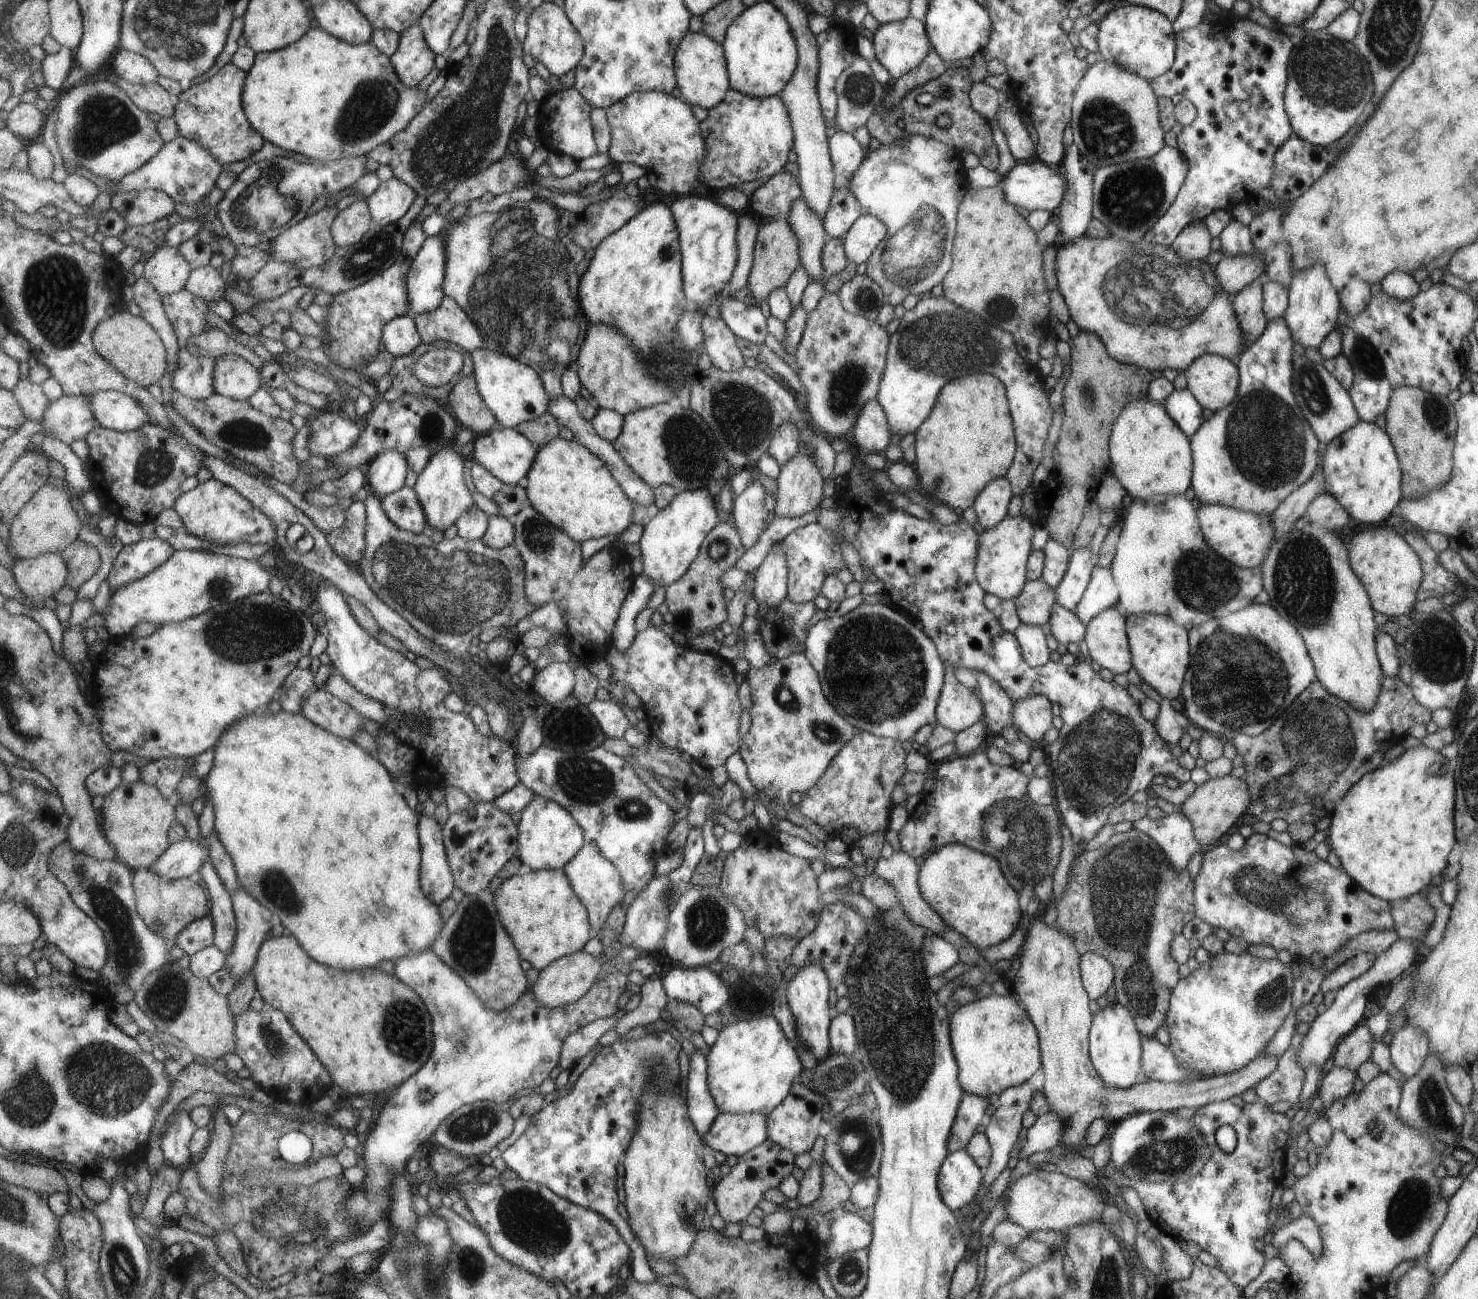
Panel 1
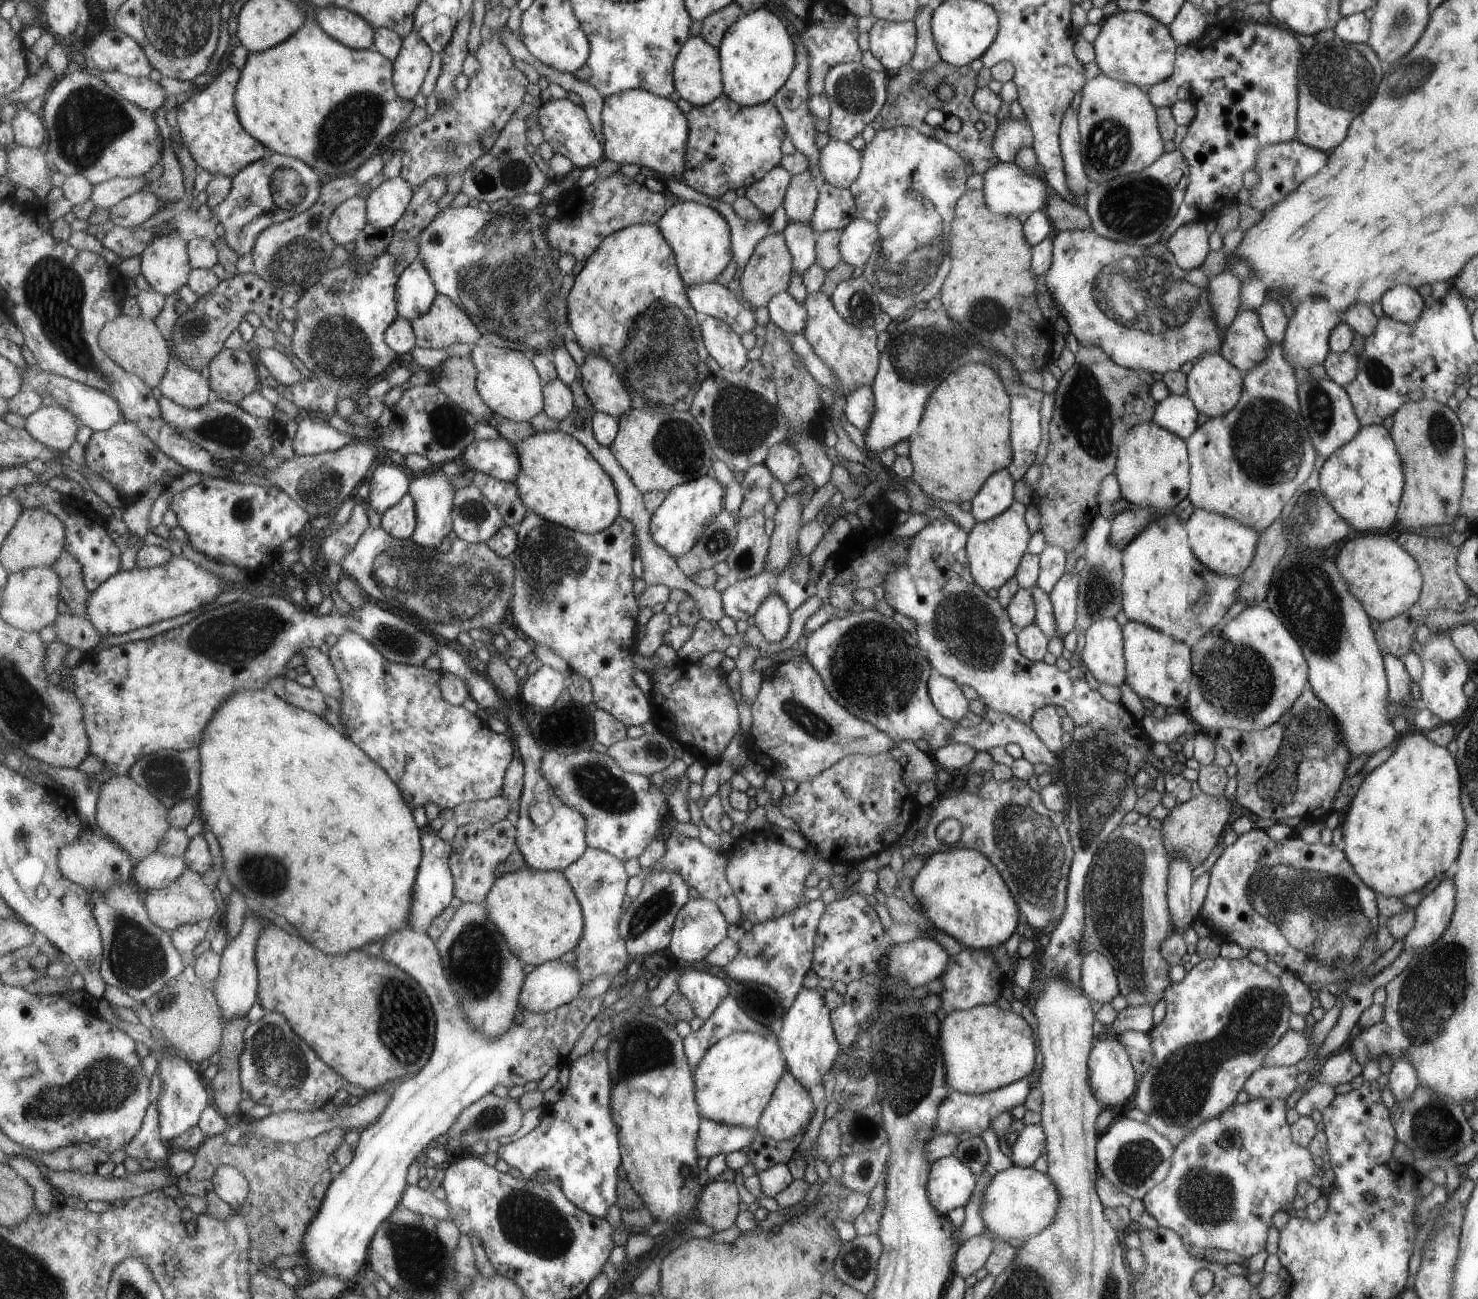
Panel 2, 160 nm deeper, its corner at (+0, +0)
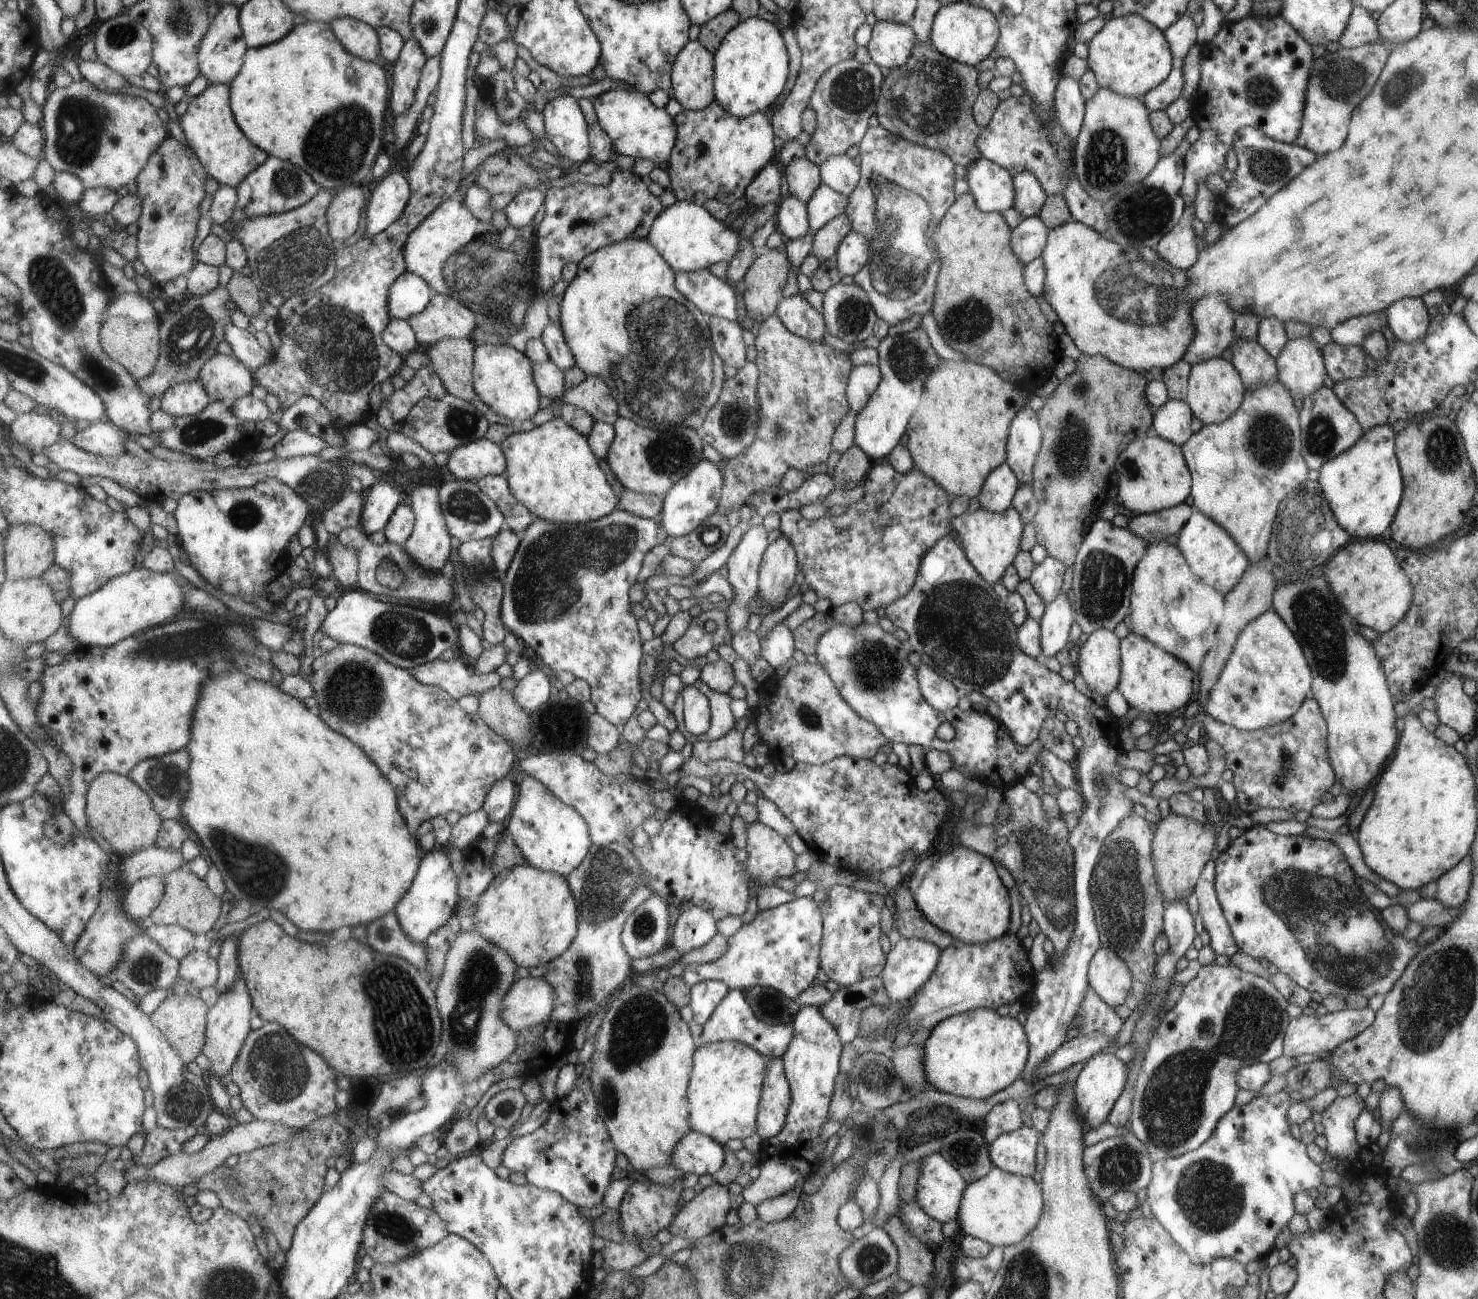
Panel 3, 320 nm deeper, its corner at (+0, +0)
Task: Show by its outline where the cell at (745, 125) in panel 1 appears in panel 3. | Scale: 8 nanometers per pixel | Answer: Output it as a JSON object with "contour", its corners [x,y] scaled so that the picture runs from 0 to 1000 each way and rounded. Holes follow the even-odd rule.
{"contour":[[[482,77],[477,84],[467,85],[462,84],[456,90],[459,97],[459,105],[453,125],[448,125],[449,129],[453,138],[454,149],[457,154],[466,155],[474,158],[477,154],[485,154],[485,156],[494,158],[497,154],[504,150],[505,143],[510,139],[514,131],[523,123],[523,102],[520,99],[520,94],[518,92],[516,85],[507,88],[507,90],[498,90],[494,89],[492,85],[486,82]]]}

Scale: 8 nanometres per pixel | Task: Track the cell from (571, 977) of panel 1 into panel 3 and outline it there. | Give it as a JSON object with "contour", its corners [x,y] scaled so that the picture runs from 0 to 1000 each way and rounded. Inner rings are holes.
{"contour":[[[366,752],[350,754],[340,770],[339,784],[349,795],[361,791],[375,776],[375,761]]]}

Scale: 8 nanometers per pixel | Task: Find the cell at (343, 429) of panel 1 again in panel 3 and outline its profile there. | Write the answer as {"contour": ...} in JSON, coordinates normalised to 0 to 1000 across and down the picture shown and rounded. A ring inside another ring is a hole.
{"contour":[[[197,332],[186,342],[185,344],[186,352],[196,353],[197,352],[204,352],[206,350],[214,350],[219,345],[224,341],[217,336],[212,336],[208,332]]]}

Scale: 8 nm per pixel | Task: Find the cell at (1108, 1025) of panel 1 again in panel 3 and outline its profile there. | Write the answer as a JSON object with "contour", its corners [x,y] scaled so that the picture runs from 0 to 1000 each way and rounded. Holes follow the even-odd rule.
{"contour":[[[741,811],[738,816],[734,817],[734,821],[730,825],[725,838],[730,858],[738,870],[750,862],[751,855],[754,853],[754,848],[759,841],[761,833],[762,821],[753,811]]]}

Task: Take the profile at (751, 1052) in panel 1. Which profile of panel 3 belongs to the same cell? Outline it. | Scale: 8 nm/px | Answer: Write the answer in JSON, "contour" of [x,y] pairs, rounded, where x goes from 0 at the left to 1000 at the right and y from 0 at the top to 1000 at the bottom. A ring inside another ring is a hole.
{"contour":[[[497,801],[479,802],[470,808],[470,824],[464,836],[467,870],[479,875],[487,881],[496,876],[503,877],[510,871],[516,829],[518,827],[518,816],[507,805]]]}

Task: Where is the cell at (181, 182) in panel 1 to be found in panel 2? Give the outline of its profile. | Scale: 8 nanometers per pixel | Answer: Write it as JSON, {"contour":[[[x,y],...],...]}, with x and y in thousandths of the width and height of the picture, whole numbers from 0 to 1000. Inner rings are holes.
{"contour":[[[97,135],[91,137],[79,136],[64,142],[62,153],[67,160],[75,162],[83,154],[98,145],[98,142]]]}

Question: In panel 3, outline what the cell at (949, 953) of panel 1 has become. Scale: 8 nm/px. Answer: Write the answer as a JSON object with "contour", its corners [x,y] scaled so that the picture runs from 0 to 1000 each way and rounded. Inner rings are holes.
{"contour":[[[624,723],[609,724],[600,734],[599,746],[595,750],[603,772],[614,771],[632,748],[637,732]]]}

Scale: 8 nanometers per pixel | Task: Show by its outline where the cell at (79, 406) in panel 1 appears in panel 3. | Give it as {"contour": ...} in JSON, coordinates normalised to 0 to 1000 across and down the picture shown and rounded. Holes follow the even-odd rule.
{"contour":[[[26,317],[12,319],[6,328],[9,337],[21,346],[31,346],[42,337],[41,328],[37,322]]]}

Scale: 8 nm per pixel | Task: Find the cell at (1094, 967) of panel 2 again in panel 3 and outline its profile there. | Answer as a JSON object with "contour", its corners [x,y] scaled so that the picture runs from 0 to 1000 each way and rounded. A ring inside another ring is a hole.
{"contour":[[[744,728],[737,742],[735,750],[737,760],[750,774],[760,773],[767,754],[763,741],[754,732]]]}

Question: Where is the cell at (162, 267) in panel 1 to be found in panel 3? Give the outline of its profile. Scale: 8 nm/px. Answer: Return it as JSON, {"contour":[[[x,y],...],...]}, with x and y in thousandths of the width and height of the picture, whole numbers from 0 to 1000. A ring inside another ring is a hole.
{"contour":[[[117,104],[113,105],[102,119],[101,124],[94,133],[91,141],[93,151],[96,153],[97,162],[93,168],[93,199],[98,205],[99,212],[106,217],[118,216],[127,212],[132,203],[131,186],[133,182],[133,172],[136,165],[136,156],[139,154],[139,140],[141,137],[134,119]]]}

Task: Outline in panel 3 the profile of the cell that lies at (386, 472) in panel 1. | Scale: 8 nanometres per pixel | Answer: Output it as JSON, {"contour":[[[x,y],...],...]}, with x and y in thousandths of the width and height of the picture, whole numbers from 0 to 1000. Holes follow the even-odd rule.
{"contour":[[[261,369],[254,371],[248,379],[244,406],[248,411],[260,408],[266,395],[273,386],[273,378]]]}

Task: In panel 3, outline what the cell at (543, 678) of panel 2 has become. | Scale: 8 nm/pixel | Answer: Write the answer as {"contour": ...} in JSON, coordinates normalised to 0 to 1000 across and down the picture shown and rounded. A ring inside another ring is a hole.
{"contour":[[[362,516],[355,520],[346,531],[350,542],[357,548],[361,548],[367,543],[373,537],[373,533],[374,528],[367,516]]]}

